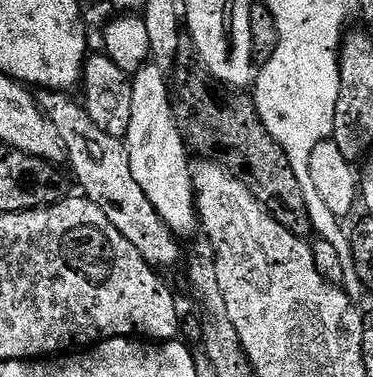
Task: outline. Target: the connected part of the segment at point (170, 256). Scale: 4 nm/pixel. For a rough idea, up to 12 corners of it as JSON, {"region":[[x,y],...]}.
{"region":[[67,92],[38,93],[82,195],[156,270],[180,241],[137,186],[126,143]]}

